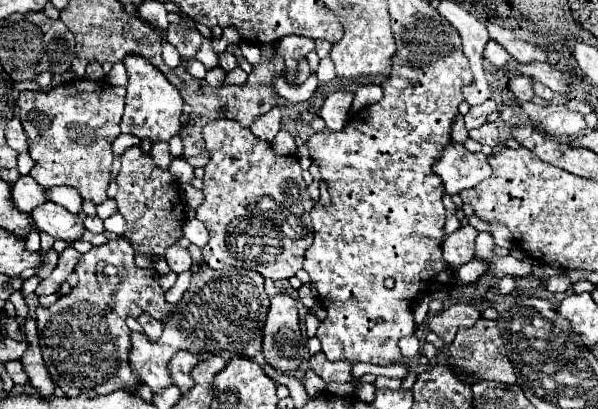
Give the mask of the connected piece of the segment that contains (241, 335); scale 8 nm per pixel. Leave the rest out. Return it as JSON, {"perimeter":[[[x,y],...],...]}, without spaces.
{"perimeter":[[[206,264],[192,274],[190,286],[184,292],[182,300],[176,304],[172,316],[164,324],[164,332],[158,342],[150,342],[144,334],[132,332],[132,352],[130,364],[132,370],[150,386],[152,392],[158,392],[170,386],[170,374],[166,370],[170,358],[178,350],[192,354],[208,352],[206,336],[212,336],[212,354],[232,354],[254,358],[262,348],[264,322],[268,314],[270,298],[264,292],[264,278],[252,270],[210,270]]]}

